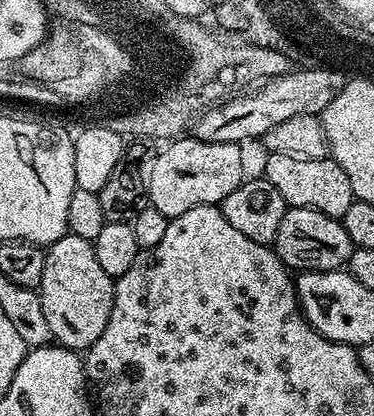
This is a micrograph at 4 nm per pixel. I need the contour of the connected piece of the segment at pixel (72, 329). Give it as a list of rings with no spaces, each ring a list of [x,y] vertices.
[[[68,232],[48,246],[39,292],[43,316],[47,318],[47,327],[51,327],[53,341],[74,351],[87,351],[93,346],[111,319],[114,284],[114,278],[109,277],[99,259],[95,259],[93,242]]]

